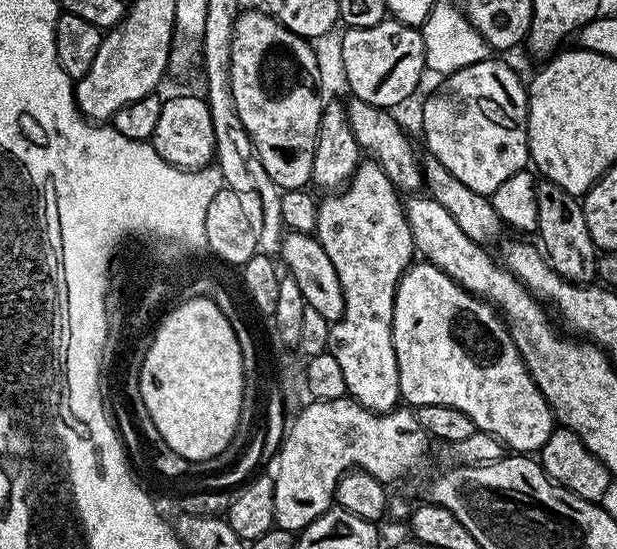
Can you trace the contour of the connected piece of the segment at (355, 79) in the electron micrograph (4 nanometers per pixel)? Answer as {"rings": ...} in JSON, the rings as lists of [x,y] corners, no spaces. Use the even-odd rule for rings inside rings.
{"rings":[[[391,18],[380,20],[378,26],[345,27],[343,31],[340,64],[351,95],[375,108],[396,110],[399,104],[406,103],[415,94],[420,79],[426,76],[423,31]]]}

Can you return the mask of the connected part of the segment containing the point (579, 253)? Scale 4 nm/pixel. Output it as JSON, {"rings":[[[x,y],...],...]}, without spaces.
{"rings":[[[541,179],[537,183],[536,197],[538,198],[538,222],[536,223],[535,235],[540,236],[538,244],[548,265],[563,280],[568,280],[571,284],[591,285],[597,279],[596,261],[598,250],[590,238],[590,230],[586,230],[586,214],[584,213],[583,203],[574,194],[566,194],[566,190],[562,190],[562,186],[554,186],[554,182],[546,179]]]}

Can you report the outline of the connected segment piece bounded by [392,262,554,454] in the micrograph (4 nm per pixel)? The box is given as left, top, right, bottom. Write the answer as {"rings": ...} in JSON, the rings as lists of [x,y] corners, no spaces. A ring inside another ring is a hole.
{"rings":[[[416,262],[400,276],[392,341],[398,358],[400,395],[409,405],[454,406],[477,430],[498,438],[505,449],[516,454],[539,453],[550,438],[554,430],[552,408],[528,373],[499,311],[467,292],[438,266]]]}

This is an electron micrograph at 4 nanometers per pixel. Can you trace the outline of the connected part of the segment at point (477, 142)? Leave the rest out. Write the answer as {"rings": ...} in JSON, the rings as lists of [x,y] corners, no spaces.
{"rings":[[[489,58],[482,62],[474,62],[474,66],[466,66],[462,70],[452,72],[439,82],[441,84],[429,94],[428,101],[425,102],[424,109],[420,112],[420,120],[424,123],[424,140],[428,143],[427,151],[434,158],[438,158],[438,162],[442,162],[442,166],[446,166],[446,170],[450,174],[454,174],[454,178],[458,178],[458,182],[470,186],[470,190],[474,190],[478,194],[491,197],[492,192],[498,190],[498,186],[502,186],[502,182],[506,182],[506,178],[510,178],[510,174],[525,171],[530,164],[528,155],[528,89],[525,81],[520,81],[519,74],[510,65],[503,64],[502,61],[495,60],[495,58]]]}

